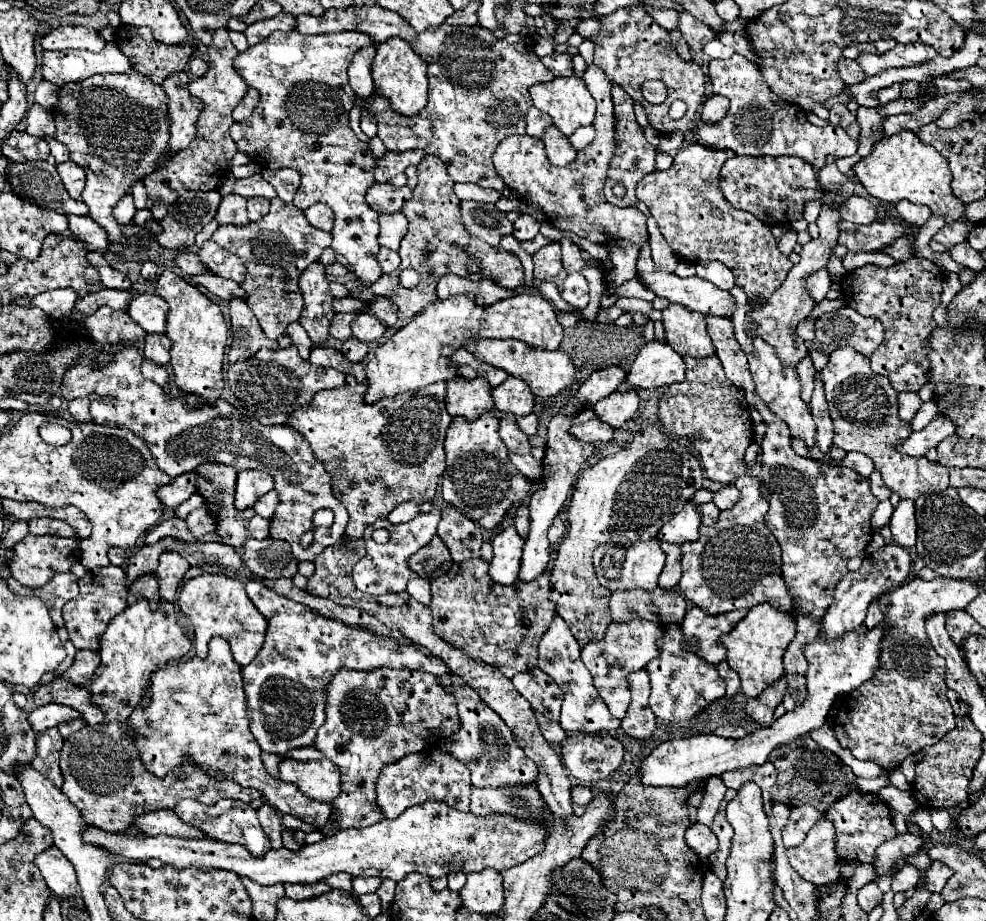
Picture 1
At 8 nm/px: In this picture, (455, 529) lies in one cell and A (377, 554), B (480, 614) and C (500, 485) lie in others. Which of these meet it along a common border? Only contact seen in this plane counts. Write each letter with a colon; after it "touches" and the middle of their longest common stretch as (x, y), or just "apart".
A: touches (439, 522)
B: touches (467, 559)
C: touches (467, 515)

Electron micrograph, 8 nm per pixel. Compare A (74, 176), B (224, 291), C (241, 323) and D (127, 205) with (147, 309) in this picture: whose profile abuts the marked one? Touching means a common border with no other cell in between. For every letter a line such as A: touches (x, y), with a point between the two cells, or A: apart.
A: apart
B: apart
C: apart
D: apart

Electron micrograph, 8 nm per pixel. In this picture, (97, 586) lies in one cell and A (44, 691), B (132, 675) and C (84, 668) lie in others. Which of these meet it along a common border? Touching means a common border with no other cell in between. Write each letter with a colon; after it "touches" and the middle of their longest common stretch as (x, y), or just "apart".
A: apart
B: touches (108, 624)
C: touches (88, 649)

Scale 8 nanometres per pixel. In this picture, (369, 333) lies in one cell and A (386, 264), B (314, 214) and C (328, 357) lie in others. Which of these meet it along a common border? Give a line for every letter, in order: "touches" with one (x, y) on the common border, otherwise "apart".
A: apart
B: apart
C: apart

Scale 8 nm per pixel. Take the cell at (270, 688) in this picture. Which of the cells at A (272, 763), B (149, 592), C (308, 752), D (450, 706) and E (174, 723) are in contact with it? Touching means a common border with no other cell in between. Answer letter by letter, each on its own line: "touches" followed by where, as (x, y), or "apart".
A: touches (272, 753)
B: apart
C: touches (297, 748)
D: touches (363, 670)
E: touches (246, 711)

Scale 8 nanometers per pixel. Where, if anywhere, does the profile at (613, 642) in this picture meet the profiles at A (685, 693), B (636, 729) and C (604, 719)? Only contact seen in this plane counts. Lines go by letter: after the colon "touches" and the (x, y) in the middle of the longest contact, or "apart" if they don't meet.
A: touches (656, 646)
B: touches (630, 691)
C: touches (596, 687)

